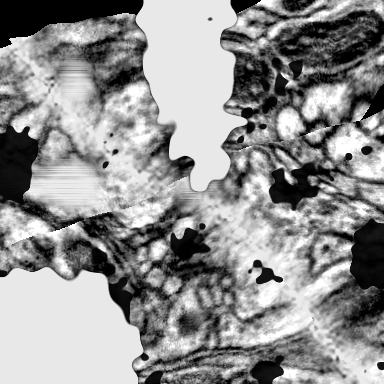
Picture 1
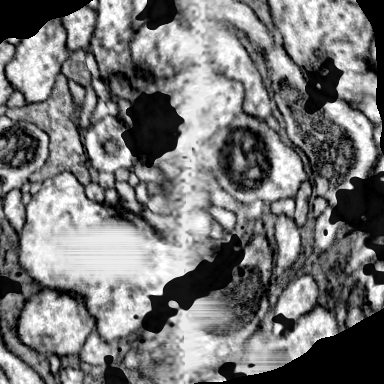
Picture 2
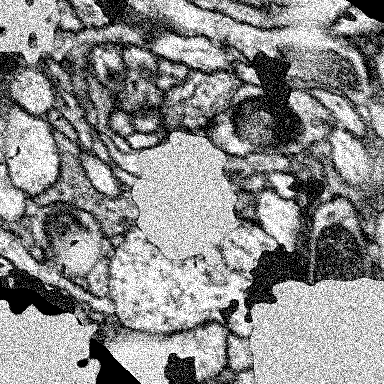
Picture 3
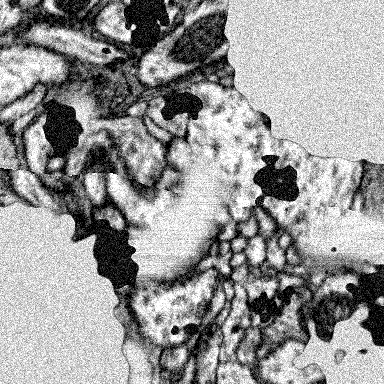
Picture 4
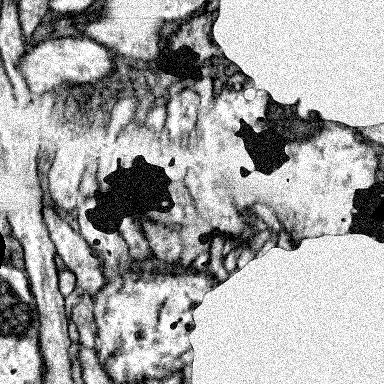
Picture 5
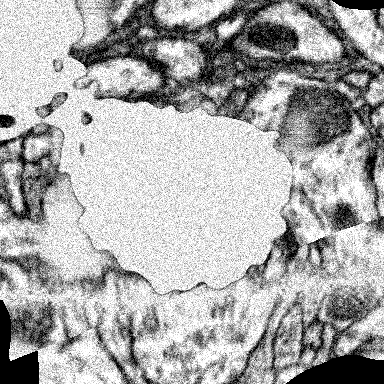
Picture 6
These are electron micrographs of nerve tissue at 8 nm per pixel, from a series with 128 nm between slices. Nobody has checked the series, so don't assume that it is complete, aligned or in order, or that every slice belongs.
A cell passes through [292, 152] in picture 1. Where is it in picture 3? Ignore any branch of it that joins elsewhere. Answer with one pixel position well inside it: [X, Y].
[117, 214]

